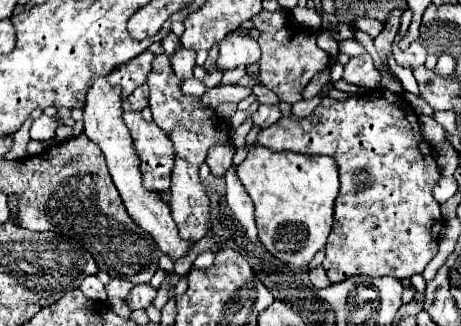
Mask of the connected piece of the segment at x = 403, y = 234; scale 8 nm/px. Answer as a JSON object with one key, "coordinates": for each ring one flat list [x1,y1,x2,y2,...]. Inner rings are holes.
{"coordinates":[[371,90,363,96,357,96,357,98,351,98,351,100,343,100,343,102,337,102,335,106,331,108,323,108,323,106,317,106,315,112,307,118,301,118,297,120,295,116,287,116,287,118,281,118,275,126,269,126,265,130,261,130,257,142,265,148,271,148,271,150,291,150,291,152,309,152,309,154,327,154,331,158,335,158,337,166,339,166,339,176,341,176,341,188,339,188,339,196,335,200,335,222,333,222,333,228,331,228,331,234,327,238,327,246,325,246,325,260,323,260,323,268,329,276,331,282,341,282,349,276,355,276,355,274,371,274,371,276,393,276,393,278,399,278,399,280,405,280,413,274,421,274,423,268,429,264,429,258,433,258,437,254,437,248,439,248,439,234,441,234,441,228,443,228,443,218,441,218,441,206,439,202,433,198,431,194,431,188,435,184,437,178,441,178,441,170,439,170,439,164,437,164,437,156,435,156,435,150,433,146,421,136,421,128,419,128,419,118,415,116,415,112,397,96,397,94,391,94,391,92,385,92,385,90]]}

